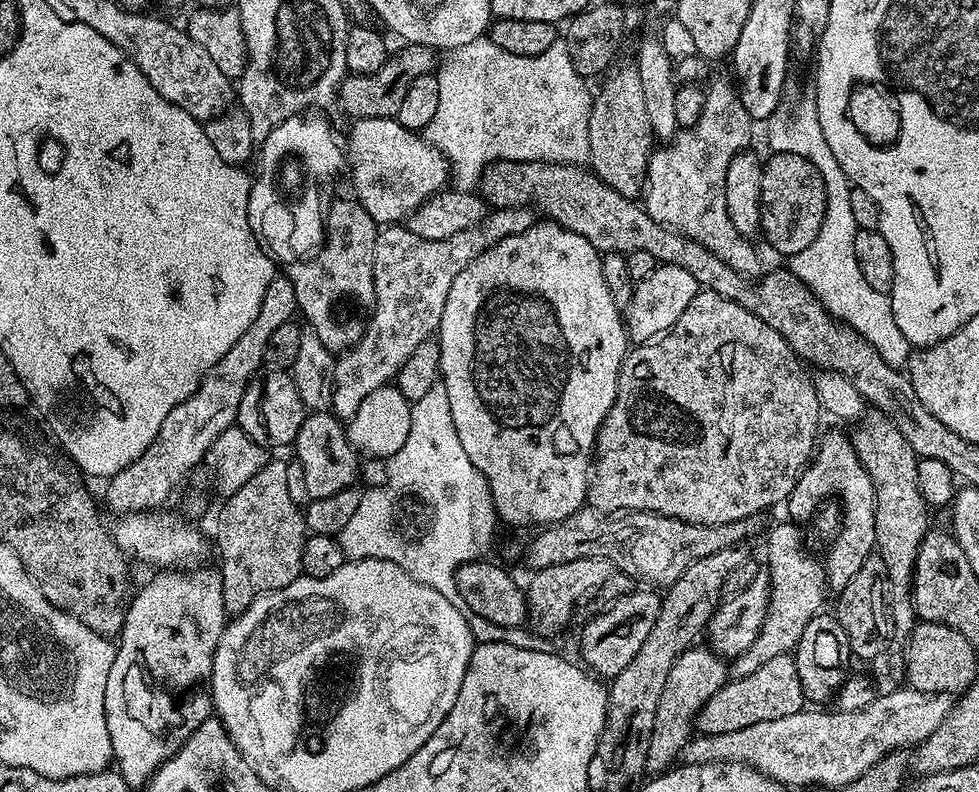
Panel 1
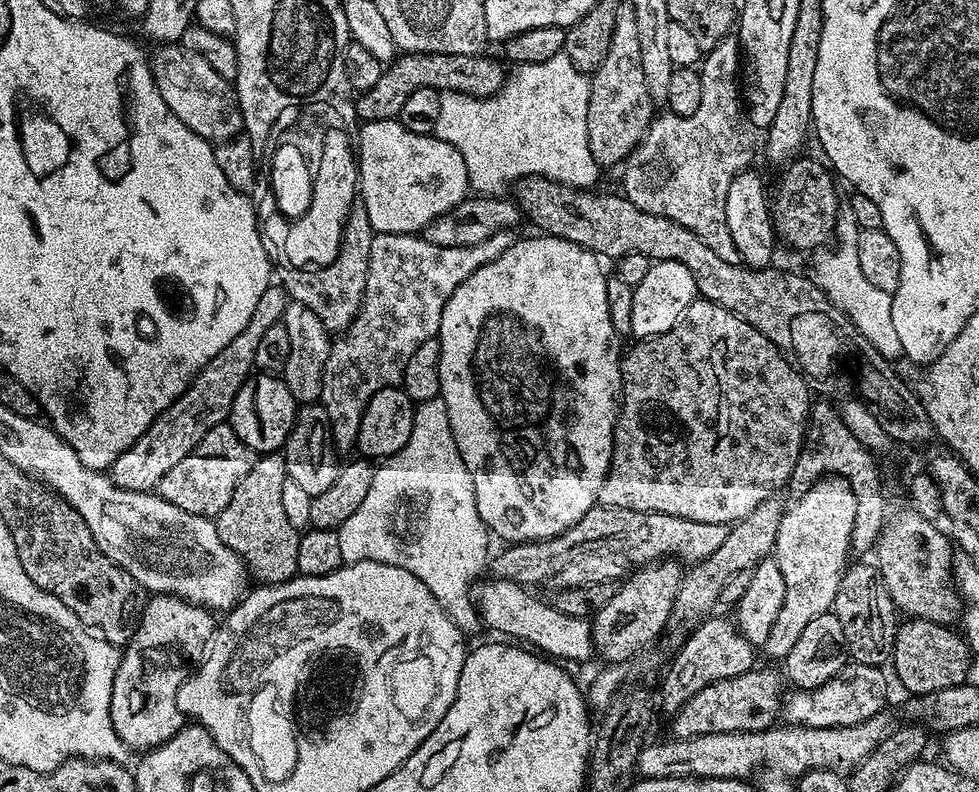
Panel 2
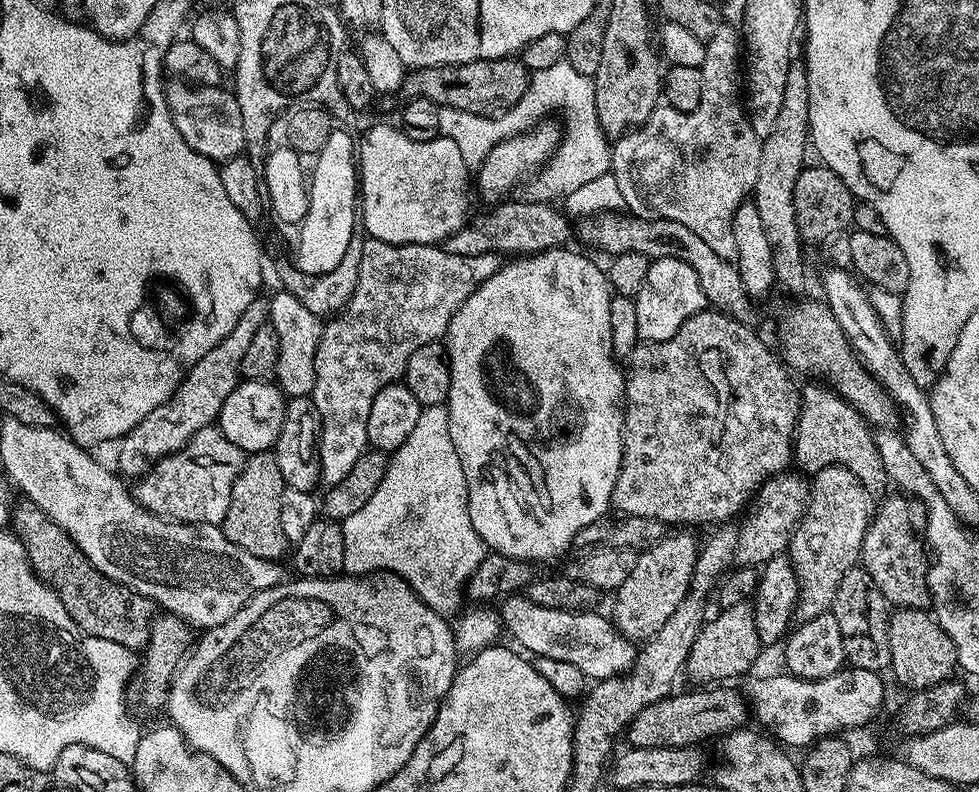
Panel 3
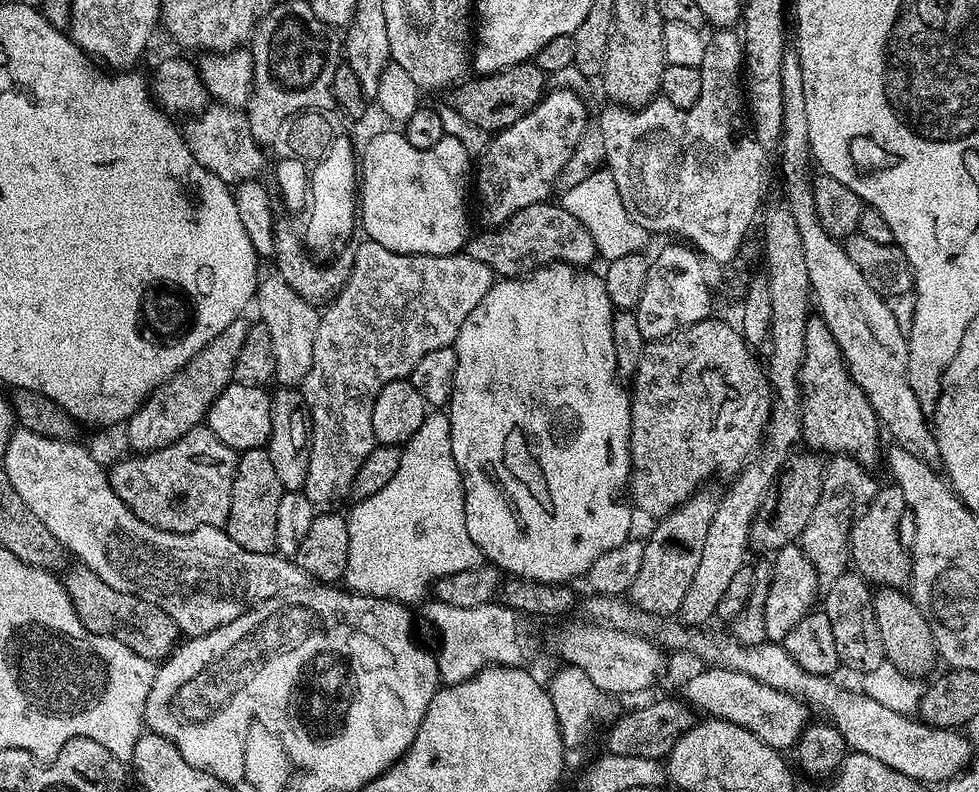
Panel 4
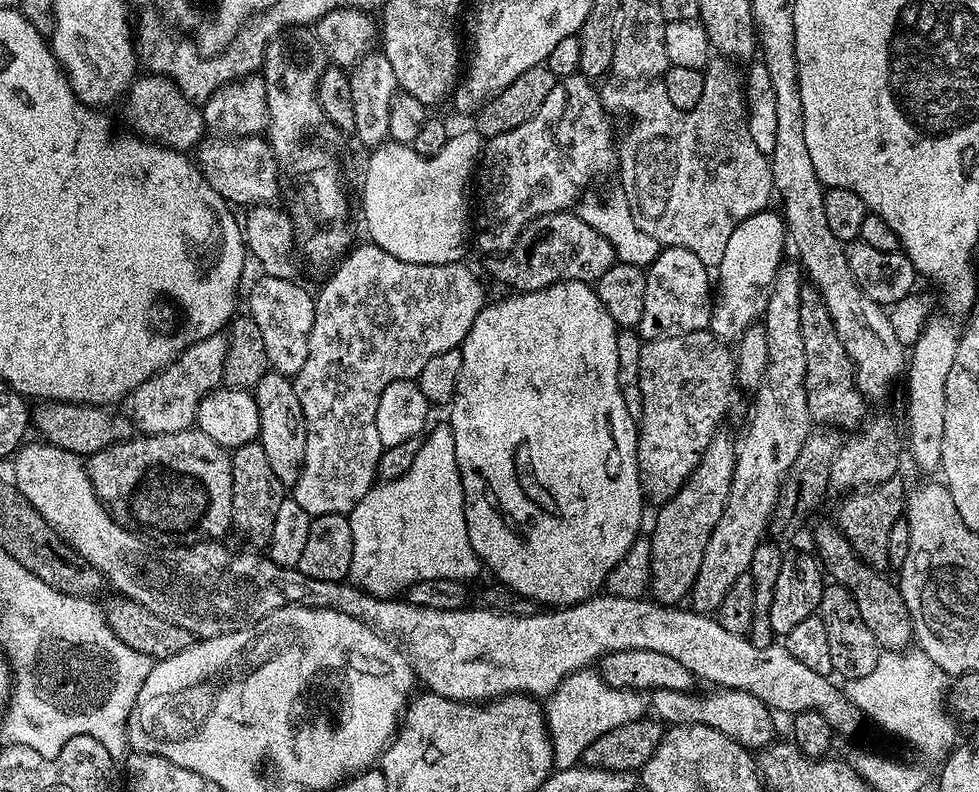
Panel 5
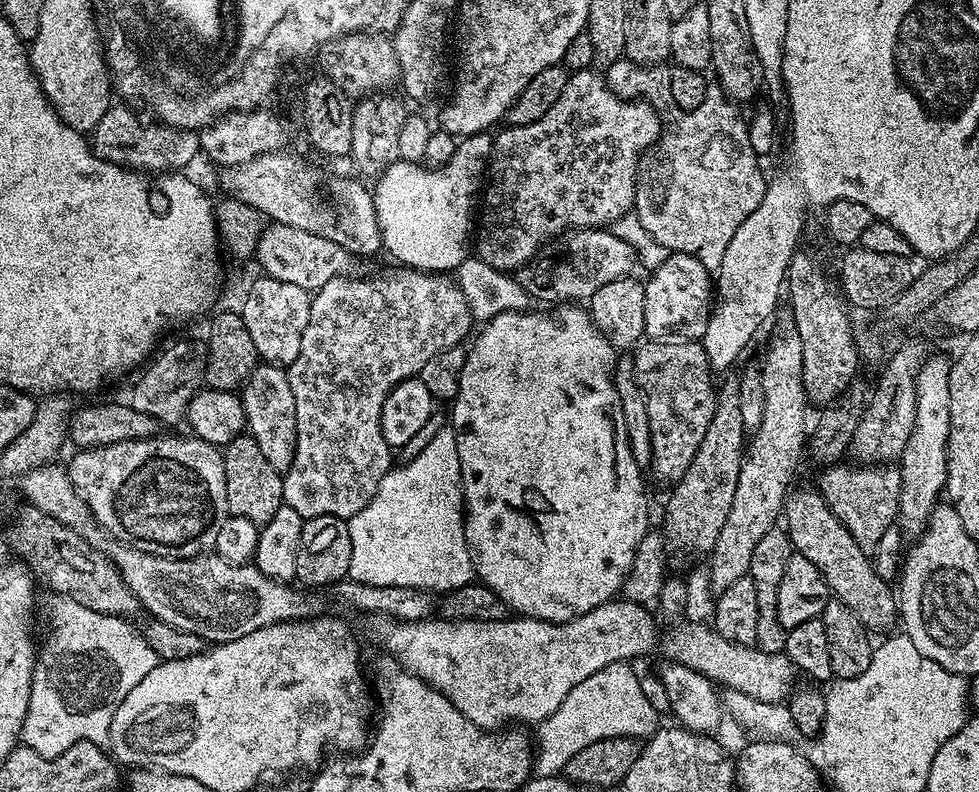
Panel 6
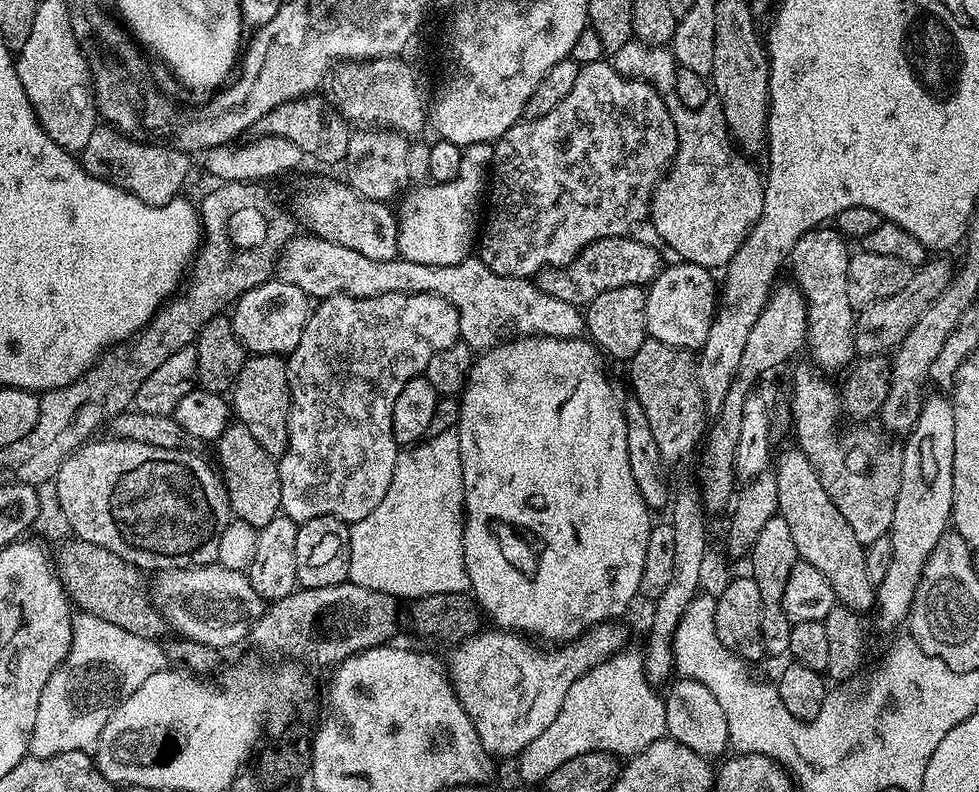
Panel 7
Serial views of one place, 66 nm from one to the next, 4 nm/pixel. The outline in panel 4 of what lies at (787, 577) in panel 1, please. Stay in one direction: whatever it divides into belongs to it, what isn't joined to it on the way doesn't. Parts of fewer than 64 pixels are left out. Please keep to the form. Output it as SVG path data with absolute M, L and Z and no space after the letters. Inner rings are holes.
M836 454L825 463L818 506L814 506L814 514L798 541L814 566L821 585L833 584L849 567L848 534L852 530L853 519L858 509L874 499L878 491L878 483L868 472L871 471L853 456Z

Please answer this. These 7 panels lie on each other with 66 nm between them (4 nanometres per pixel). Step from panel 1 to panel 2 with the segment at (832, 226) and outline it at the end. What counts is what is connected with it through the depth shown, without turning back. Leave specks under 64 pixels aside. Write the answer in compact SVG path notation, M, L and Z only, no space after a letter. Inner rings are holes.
M850 206L841 207L836 218L834 233L836 252L820 250L811 257L813 260L810 278L827 294L828 301L832 306L844 313L849 322L858 329L860 335L870 341L874 350L878 350L878 354L882 354L890 362L896 362L896 359L898 361L901 359L902 353L898 342L898 333L894 331L894 318L890 315L892 293L878 290L878 286L870 286L870 282L866 282L866 274L862 274L862 266L858 266L860 229L854 218L854 210Z

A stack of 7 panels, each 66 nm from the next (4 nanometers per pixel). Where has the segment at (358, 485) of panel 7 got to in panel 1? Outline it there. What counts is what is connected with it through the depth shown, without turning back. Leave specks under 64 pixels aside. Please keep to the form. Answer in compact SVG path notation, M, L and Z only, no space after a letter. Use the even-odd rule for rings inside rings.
M498 208L470 230L462 230L450 238L431 240L418 238L407 226L384 226L377 234L374 246L374 294L376 303L365 326L361 340L353 343L336 360L332 379L332 407L335 419L349 422L368 394L396 379L402 362L414 354L418 342L429 339L439 329L442 310L446 310L446 294L450 286L478 254L490 250L502 238L510 238L534 222L529 209Z

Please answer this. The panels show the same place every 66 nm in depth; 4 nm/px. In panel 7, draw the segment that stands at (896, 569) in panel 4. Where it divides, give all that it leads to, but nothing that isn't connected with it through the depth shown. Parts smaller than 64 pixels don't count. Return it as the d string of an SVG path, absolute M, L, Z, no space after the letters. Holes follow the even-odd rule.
M805 362L792 372L792 424L796 427L795 443L804 451L822 482L822 490L830 494L830 502L838 506L842 518L850 522L854 538L868 545L892 531L894 502L898 502L898 486L902 486L903 447L879 427L860 422L856 428L839 432L834 425L842 419L840 394L821 369Z

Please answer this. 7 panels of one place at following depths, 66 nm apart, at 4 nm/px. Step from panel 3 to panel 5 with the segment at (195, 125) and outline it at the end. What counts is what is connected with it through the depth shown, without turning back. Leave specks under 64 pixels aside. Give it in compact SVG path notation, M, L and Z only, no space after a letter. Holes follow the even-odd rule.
M208 134L200 141L199 152L198 167L201 174L229 205L255 206L275 201L275 196L280 192L280 172L276 169L278 159L272 153L272 146L267 139L259 135L229 138Z

